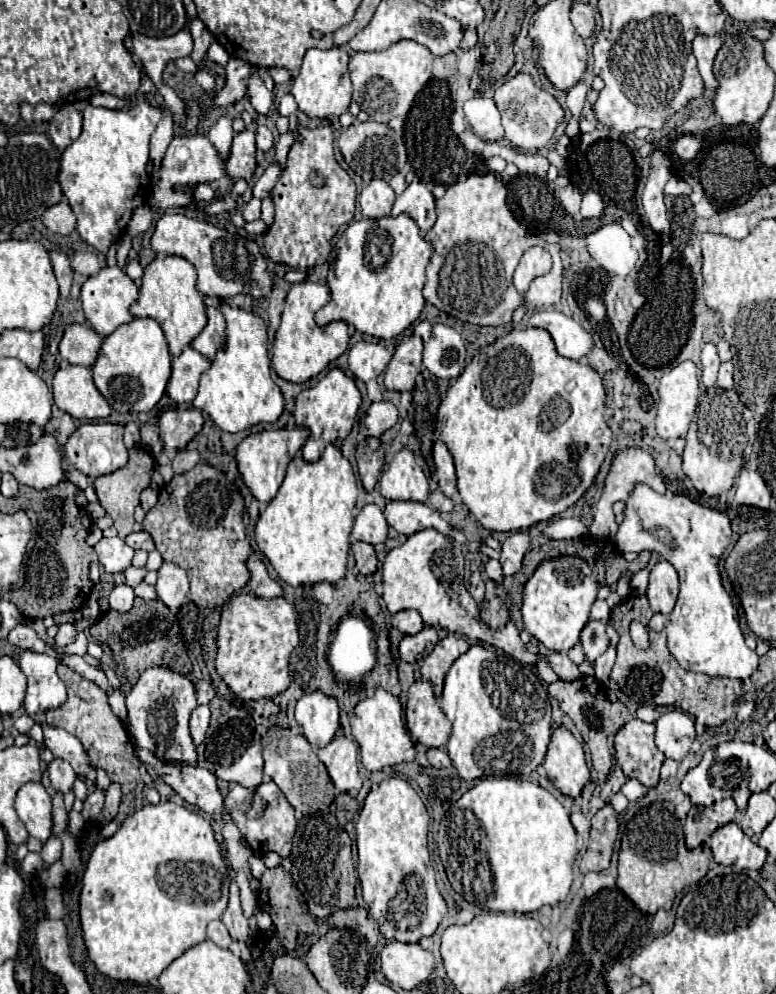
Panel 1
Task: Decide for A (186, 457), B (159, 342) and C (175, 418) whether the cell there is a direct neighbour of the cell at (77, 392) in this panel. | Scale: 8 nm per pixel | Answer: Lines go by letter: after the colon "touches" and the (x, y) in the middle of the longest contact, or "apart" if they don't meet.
A: apart
B: touches (99, 391)
C: apart

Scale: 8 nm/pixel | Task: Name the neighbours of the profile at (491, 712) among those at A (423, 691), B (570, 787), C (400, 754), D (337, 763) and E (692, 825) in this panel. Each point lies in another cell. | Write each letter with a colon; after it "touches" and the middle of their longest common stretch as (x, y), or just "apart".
A: touches (450, 732)
B: touches (548, 745)
C: apart
D: apart
E: apart

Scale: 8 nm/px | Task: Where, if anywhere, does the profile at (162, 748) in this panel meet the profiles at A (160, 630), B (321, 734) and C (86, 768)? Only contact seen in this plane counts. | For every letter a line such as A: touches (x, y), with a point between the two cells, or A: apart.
A: touches (157, 666)
B: apart
C: apart

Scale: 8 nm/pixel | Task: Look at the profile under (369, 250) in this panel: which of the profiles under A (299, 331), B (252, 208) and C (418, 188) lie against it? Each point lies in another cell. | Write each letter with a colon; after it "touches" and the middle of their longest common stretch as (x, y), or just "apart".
A: touches (322, 307)
B: apart
C: touches (412, 218)

